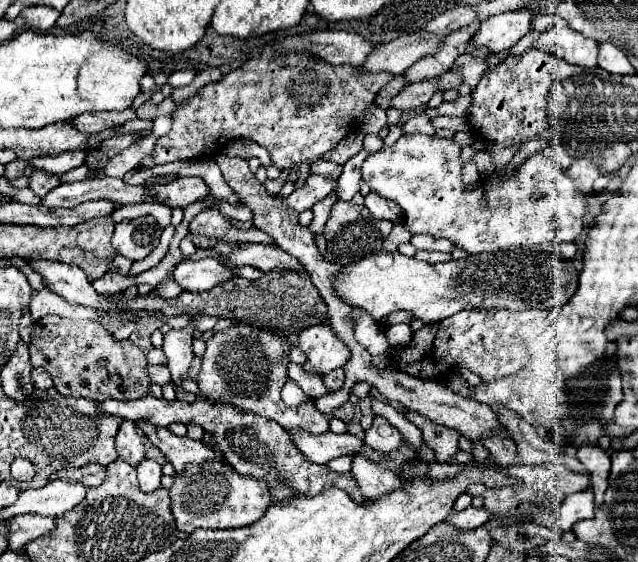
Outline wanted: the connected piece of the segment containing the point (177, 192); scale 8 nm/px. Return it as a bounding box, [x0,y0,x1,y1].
[151,177,211,207]

